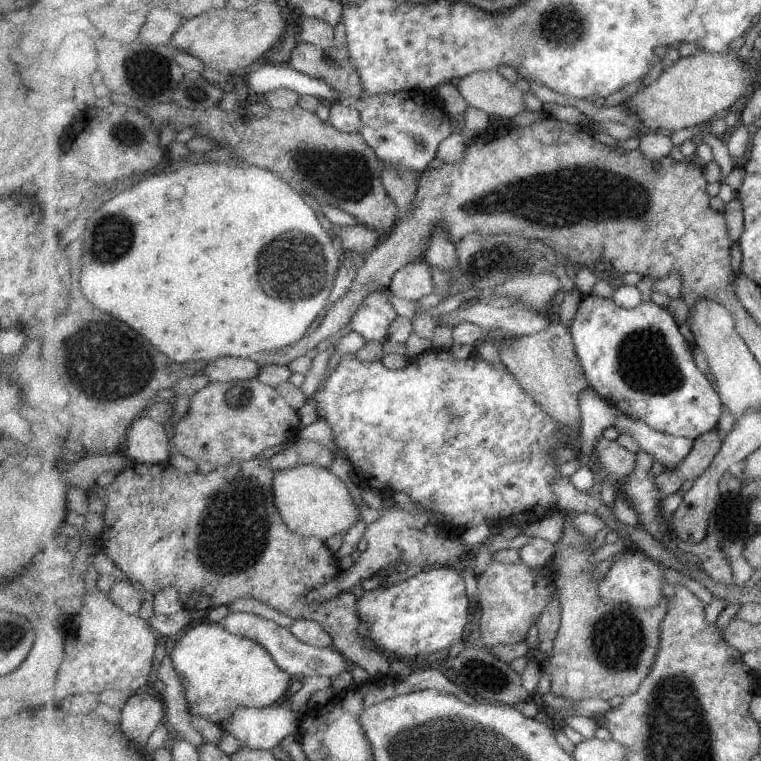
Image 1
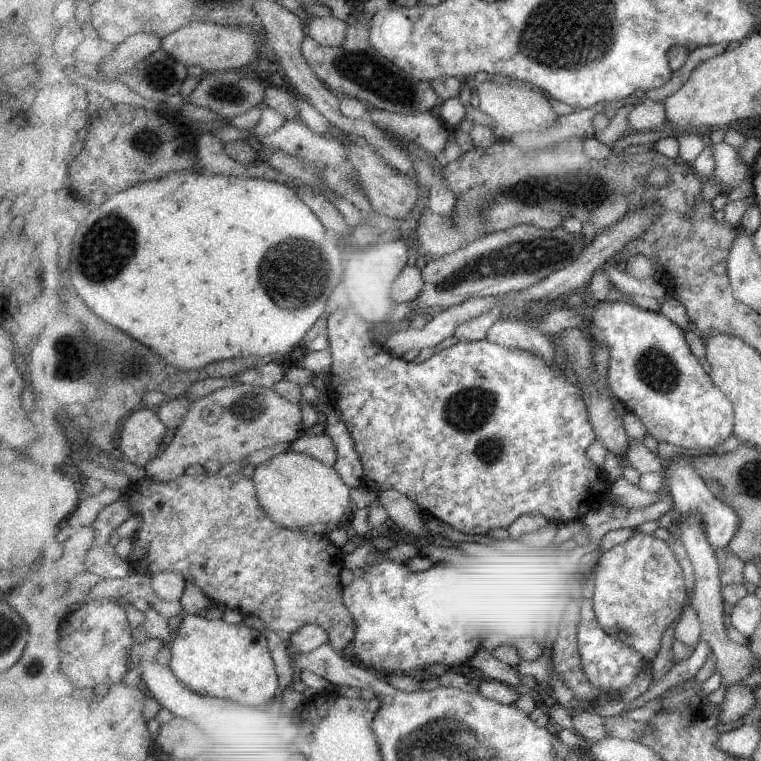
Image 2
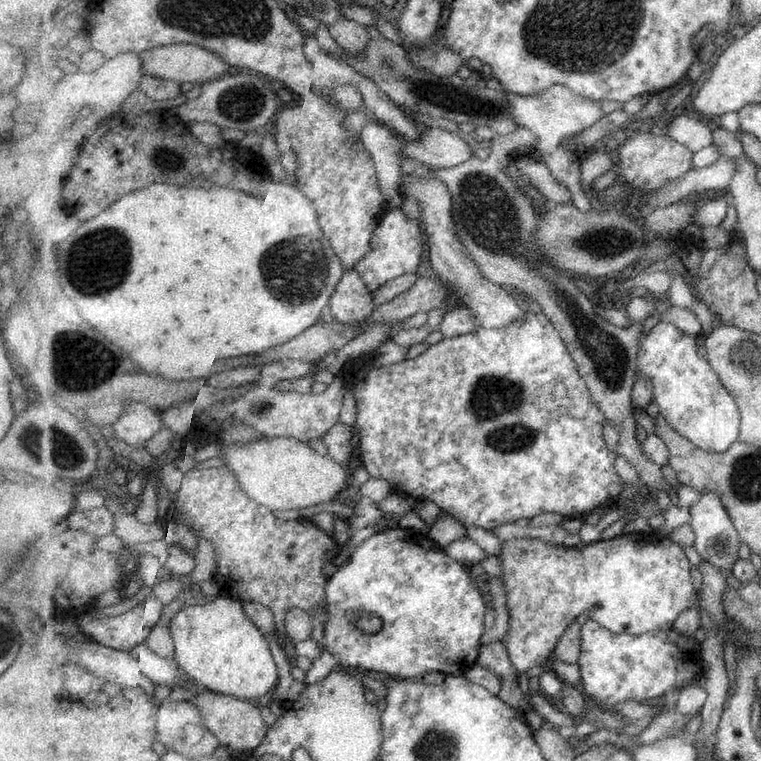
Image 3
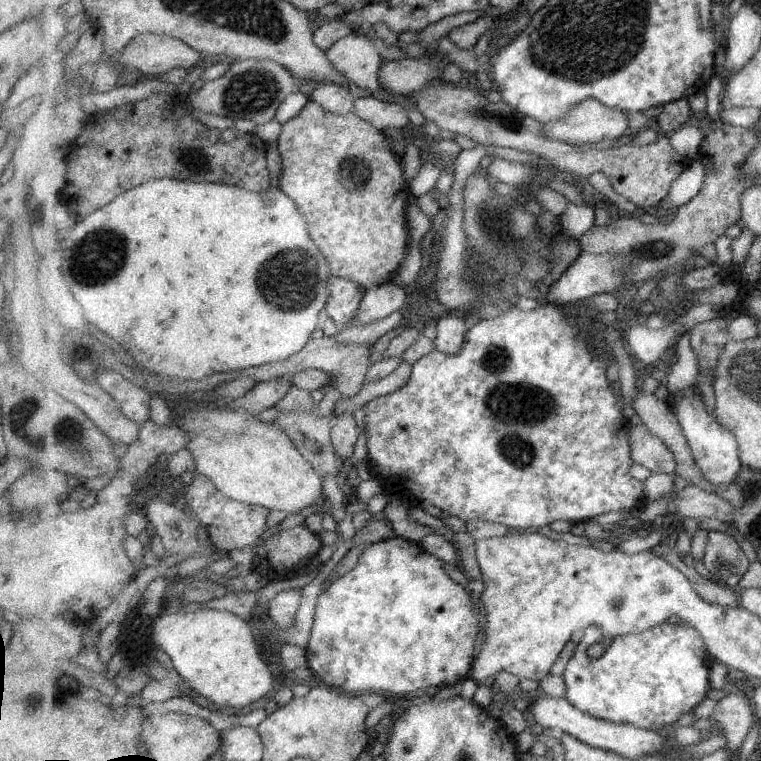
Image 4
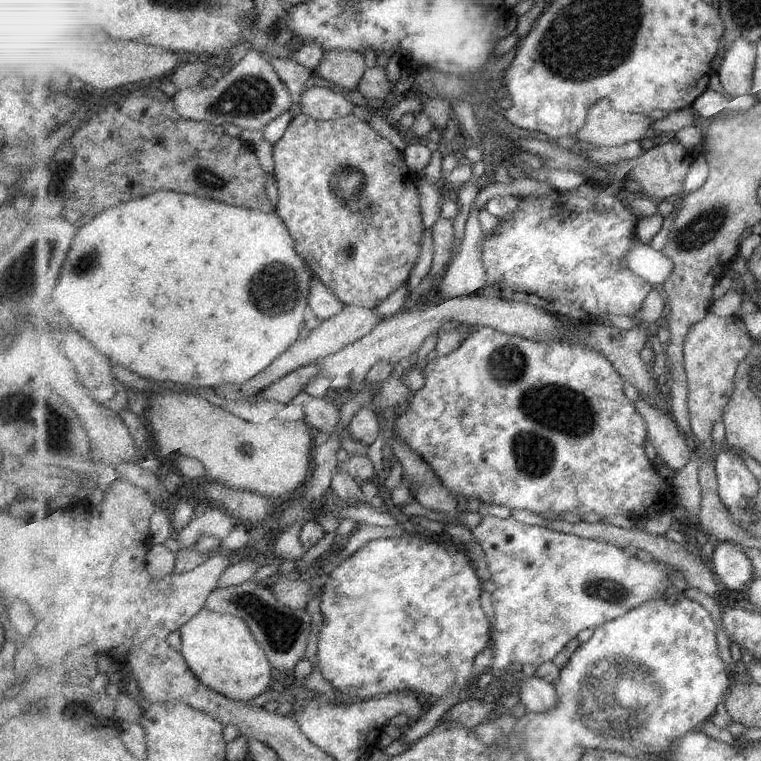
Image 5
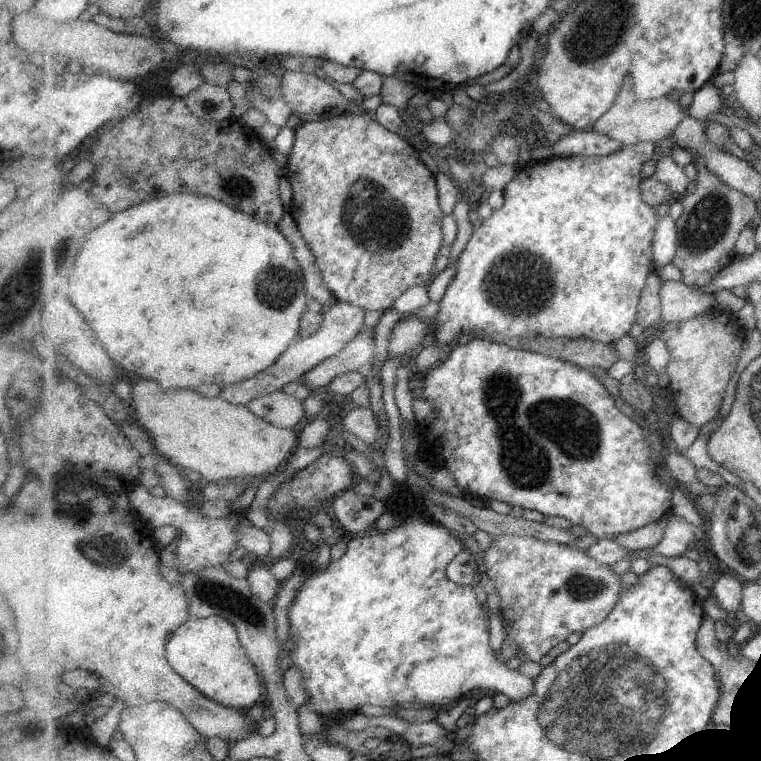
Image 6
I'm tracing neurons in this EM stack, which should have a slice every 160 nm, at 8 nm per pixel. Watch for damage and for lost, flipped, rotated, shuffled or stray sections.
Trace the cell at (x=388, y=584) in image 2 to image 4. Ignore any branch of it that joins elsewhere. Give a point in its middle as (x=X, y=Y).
(x=397, y=583)

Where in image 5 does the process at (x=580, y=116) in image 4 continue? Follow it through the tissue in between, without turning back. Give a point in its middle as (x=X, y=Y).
(x=607, y=127)

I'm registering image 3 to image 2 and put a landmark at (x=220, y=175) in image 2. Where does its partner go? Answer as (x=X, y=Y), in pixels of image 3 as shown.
(x=218, y=183)

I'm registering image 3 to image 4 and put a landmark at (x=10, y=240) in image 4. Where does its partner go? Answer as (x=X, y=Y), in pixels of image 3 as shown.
(x=8, y=248)

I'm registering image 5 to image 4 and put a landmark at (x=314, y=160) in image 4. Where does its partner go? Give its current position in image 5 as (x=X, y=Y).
(x=306, y=165)

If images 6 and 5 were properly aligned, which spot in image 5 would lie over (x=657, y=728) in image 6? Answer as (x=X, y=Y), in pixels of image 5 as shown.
(x=665, y=723)

